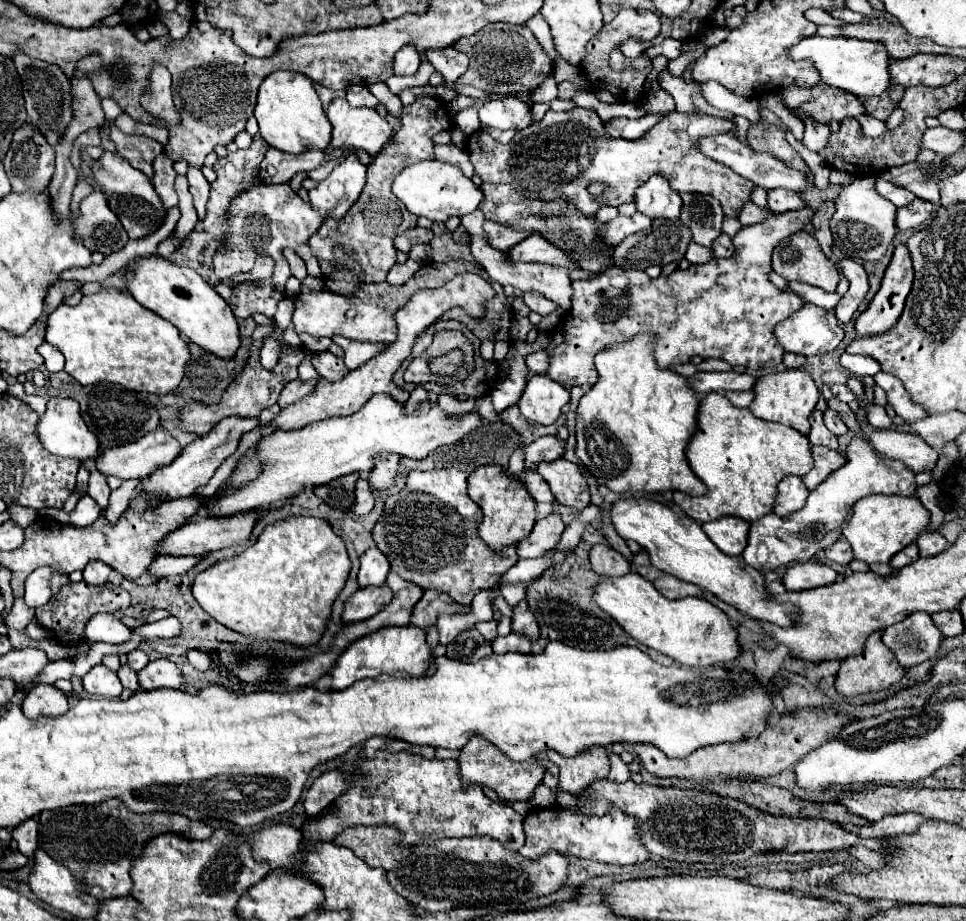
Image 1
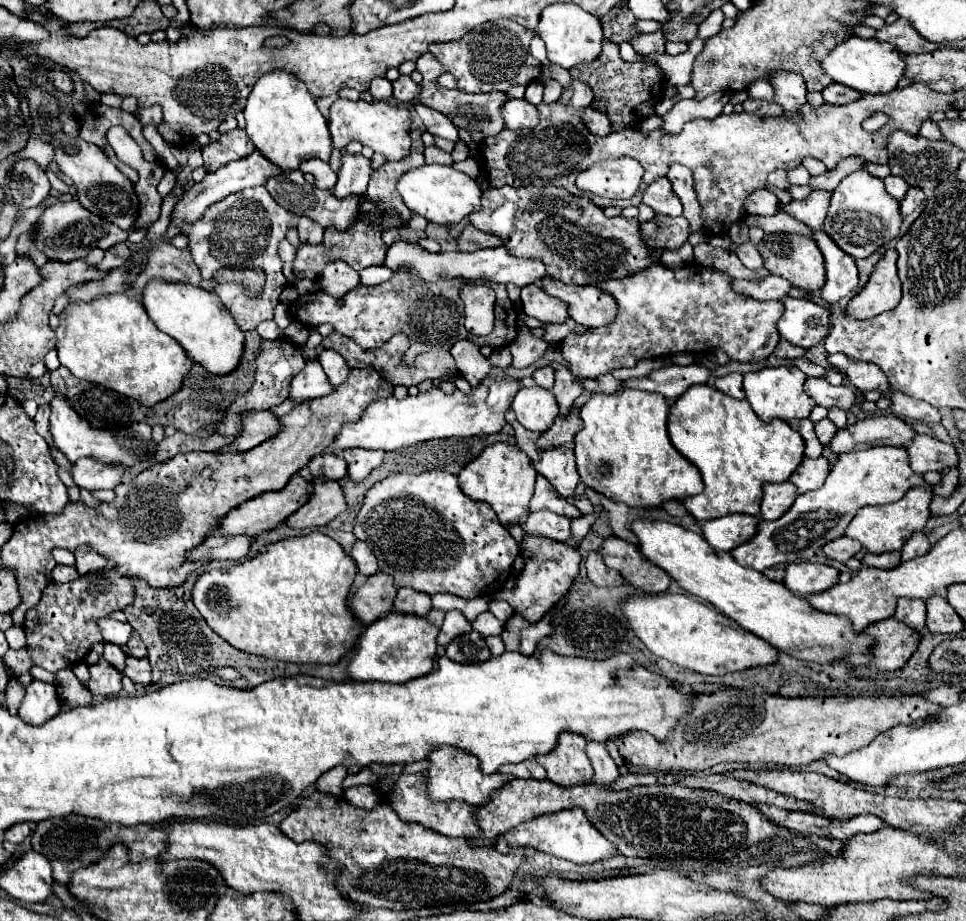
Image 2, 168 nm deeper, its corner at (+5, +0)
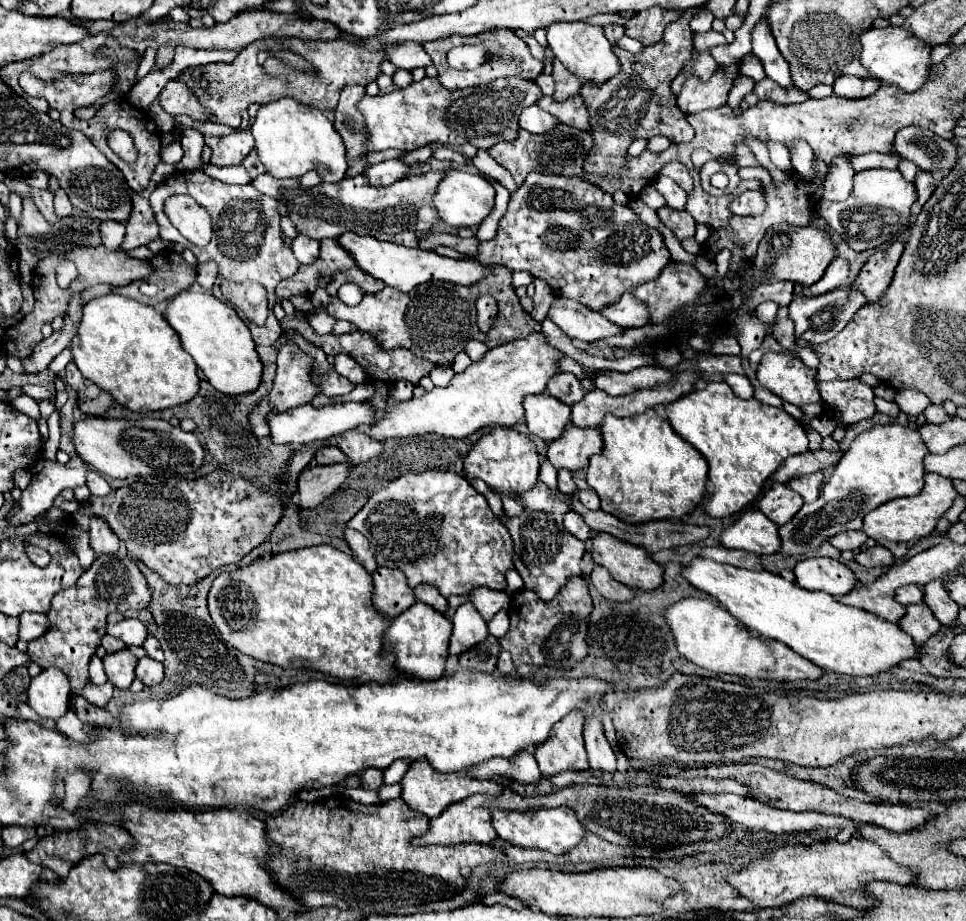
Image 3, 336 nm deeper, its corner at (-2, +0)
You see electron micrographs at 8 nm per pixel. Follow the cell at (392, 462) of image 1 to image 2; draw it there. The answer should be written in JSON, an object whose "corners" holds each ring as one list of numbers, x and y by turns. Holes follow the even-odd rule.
{"corners":[[362,448,344,450,342,456,344,456,346,464,348,464,348,476,354,482,362,482,384,460,382,450,362,450]]}

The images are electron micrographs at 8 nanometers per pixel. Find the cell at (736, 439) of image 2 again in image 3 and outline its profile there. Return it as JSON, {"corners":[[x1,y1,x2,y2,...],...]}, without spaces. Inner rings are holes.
{"corners":[[707,382,703,390,693,390,665,408,673,430,699,450,709,464,711,496,705,502,705,512,713,518,743,512,757,500,765,482,787,456,807,452,809,440,793,416,755,398,737,398,727,382]]}

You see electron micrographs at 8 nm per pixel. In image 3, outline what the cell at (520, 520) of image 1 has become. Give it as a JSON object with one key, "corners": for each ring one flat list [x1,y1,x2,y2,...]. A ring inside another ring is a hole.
{"corners":[[493,428,483,434,483,438,471,448,465,458,465,478,467,480,483,480,489,488,493,488,501,498,521,496,537,484,539,476,539,454,529,436,519,434,513,428]]}

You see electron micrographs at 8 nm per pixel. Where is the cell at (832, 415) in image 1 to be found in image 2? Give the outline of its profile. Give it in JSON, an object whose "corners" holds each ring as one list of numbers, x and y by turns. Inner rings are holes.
{"corners":[[828,418,816,424,816,436,818,436,820,444,824,444,824,446,826,446,826,444,832,440,832,436,834,436,834,434,836,434,836,426,834,426]]}

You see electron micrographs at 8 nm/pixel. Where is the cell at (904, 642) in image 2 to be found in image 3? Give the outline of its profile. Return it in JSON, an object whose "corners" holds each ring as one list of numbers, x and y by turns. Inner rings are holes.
{"corners":[[911,604,907,608,907,614,897,624,913,638,917,648,921,648,941,628,927,604]]}

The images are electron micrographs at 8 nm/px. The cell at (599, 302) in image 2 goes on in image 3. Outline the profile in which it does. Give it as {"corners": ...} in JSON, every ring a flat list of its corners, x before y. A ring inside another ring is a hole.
{"corners":[[623,294,619,302,609,304,607,308,601,308,599,314,603,314,609,322,621,328,639,328,649,322,647,306,643,306,643,302,637,300,633,294]]}

